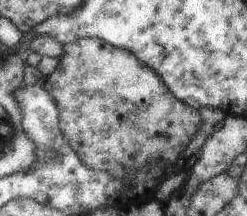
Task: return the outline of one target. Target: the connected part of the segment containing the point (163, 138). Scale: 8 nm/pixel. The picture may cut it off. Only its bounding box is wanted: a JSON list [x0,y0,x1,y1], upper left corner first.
[43,37,201,182]

